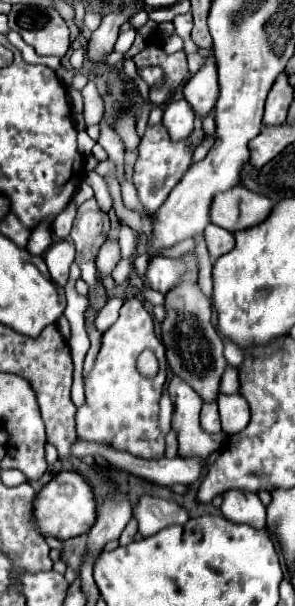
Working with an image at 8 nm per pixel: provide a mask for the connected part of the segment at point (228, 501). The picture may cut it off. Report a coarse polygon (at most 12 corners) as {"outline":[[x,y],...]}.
{"outline":[[224,493],[222,513],[232,523],[266,527],[256,493]]}

